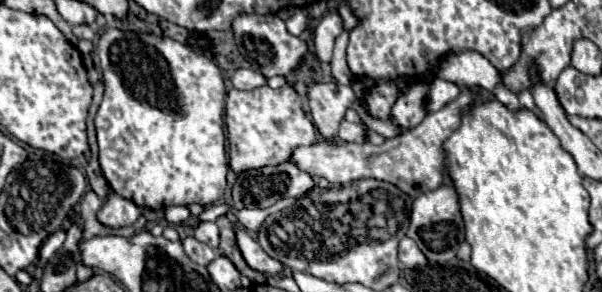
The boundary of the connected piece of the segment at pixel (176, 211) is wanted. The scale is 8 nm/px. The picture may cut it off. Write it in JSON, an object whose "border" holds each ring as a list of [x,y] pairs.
{"border":[[[169,206],[165,208],[165,218],[169,224],[183,224],[191,216],[187,206]]]}

